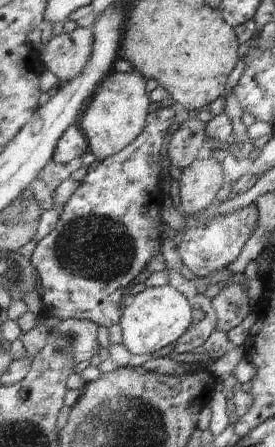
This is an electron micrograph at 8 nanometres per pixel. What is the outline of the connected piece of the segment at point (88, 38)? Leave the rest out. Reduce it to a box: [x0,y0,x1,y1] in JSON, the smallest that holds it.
[41,27,94,81]

